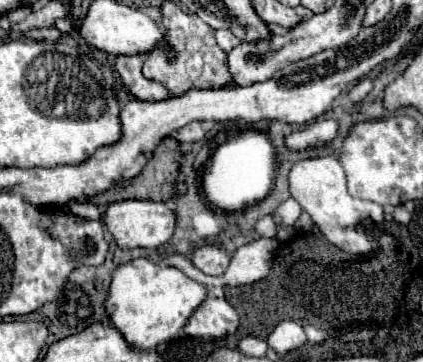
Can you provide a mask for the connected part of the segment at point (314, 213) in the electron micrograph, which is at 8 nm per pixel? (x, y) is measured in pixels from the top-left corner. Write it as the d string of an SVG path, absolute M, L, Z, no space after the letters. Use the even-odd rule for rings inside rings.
M315 156L299 160L289 174L291 196L301 204L305 212L311 214L313 222L321 234L349 254L367 254L377 248L377 236L369 236L369 228L383 224L383 206L353 198L345 186L345 172L335 156Z

